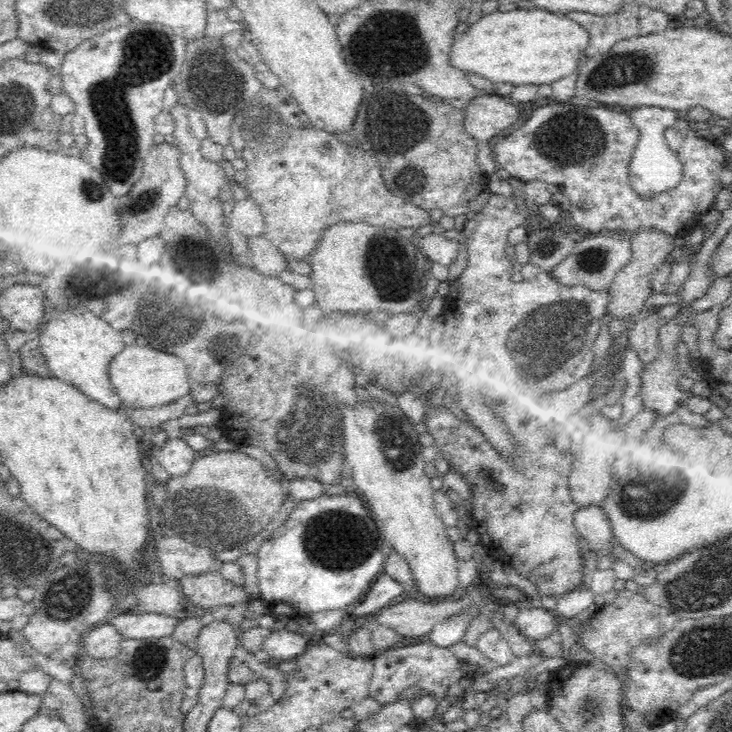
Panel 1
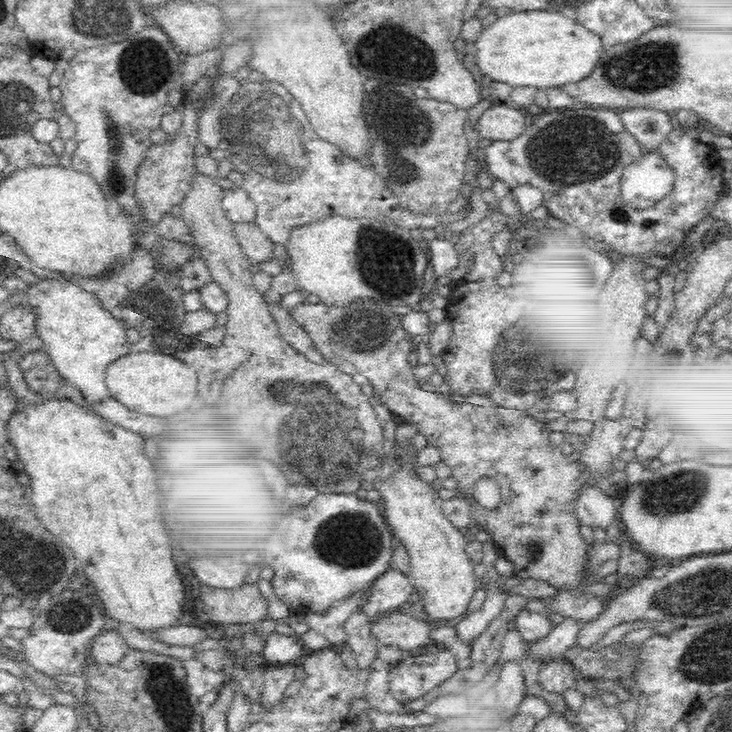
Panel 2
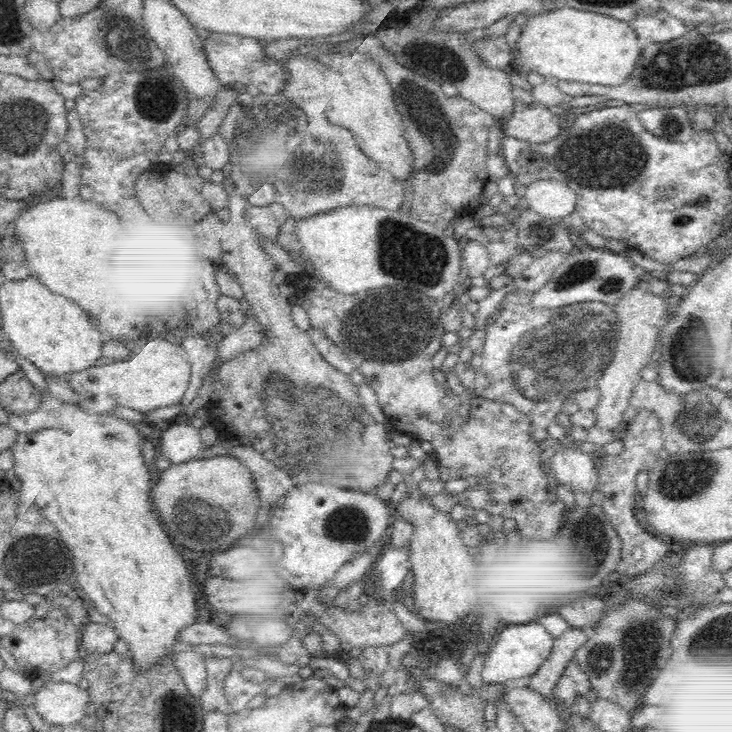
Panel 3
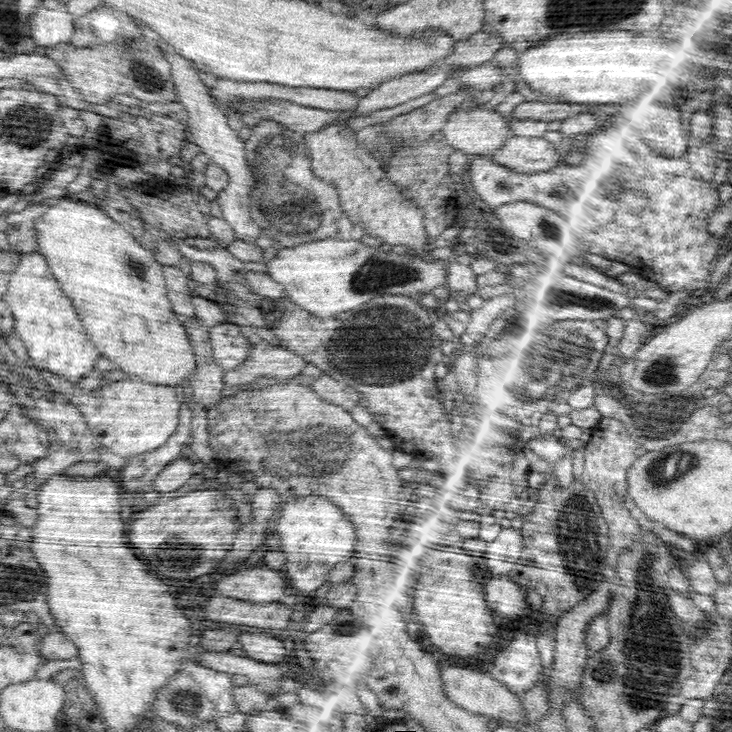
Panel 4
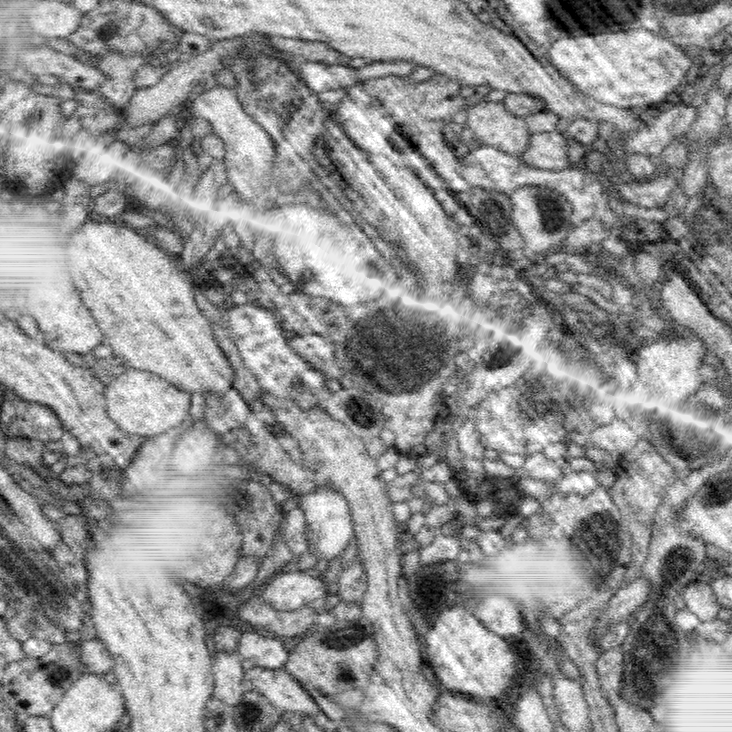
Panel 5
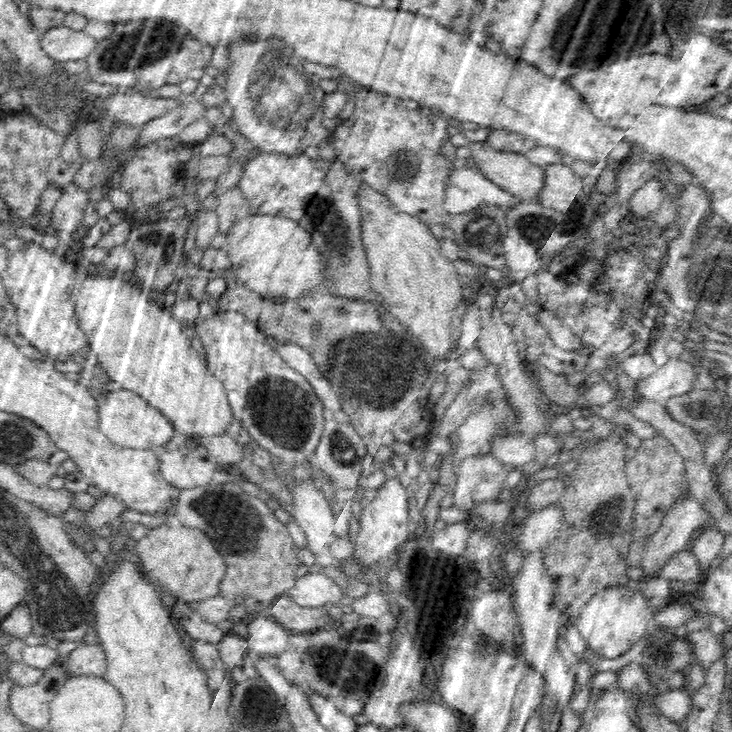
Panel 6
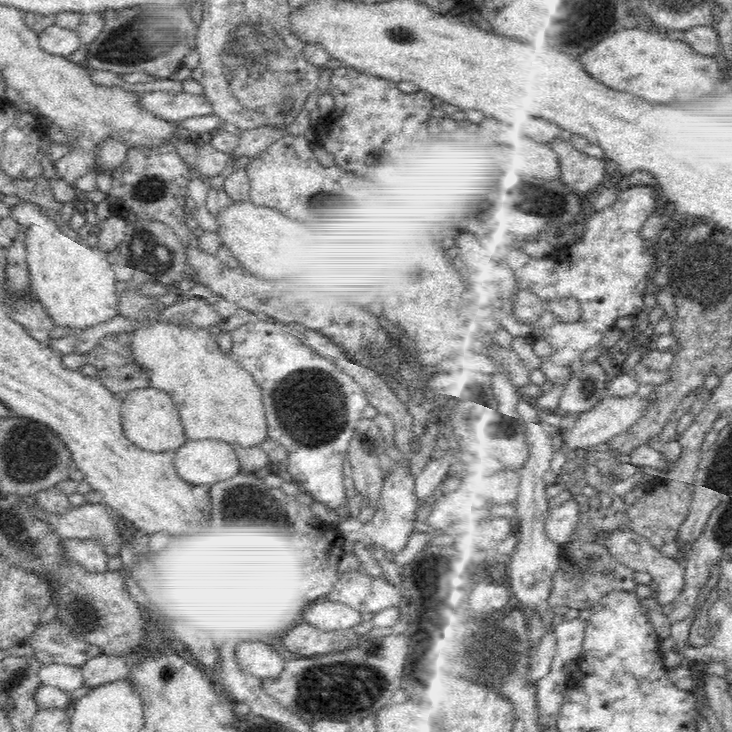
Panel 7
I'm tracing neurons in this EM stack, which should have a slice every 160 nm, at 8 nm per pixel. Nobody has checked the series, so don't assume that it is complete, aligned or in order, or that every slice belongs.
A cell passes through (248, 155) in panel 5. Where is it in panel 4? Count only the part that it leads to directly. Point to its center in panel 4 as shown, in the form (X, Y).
(208, 124)

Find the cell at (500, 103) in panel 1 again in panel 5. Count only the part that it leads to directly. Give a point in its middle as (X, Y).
(548, 152)

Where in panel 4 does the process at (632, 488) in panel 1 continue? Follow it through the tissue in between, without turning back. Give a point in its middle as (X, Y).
(694, 488)

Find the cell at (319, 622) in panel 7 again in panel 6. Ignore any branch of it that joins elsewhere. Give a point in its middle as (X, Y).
(314, 589)

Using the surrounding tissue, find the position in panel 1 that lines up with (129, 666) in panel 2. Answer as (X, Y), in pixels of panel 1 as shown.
(123, 665)

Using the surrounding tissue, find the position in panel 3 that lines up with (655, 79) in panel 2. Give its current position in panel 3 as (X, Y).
(678, 72)

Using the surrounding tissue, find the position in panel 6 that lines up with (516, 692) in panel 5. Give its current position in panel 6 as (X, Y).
(523, 698)

